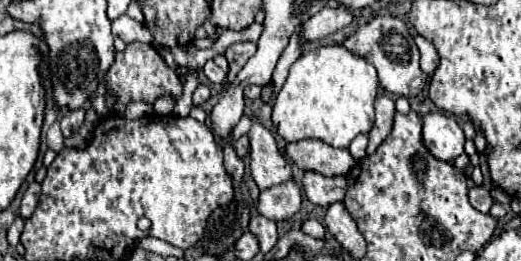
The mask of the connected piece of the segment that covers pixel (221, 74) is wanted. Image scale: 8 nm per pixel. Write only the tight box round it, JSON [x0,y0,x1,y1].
[204,60,226,84]

